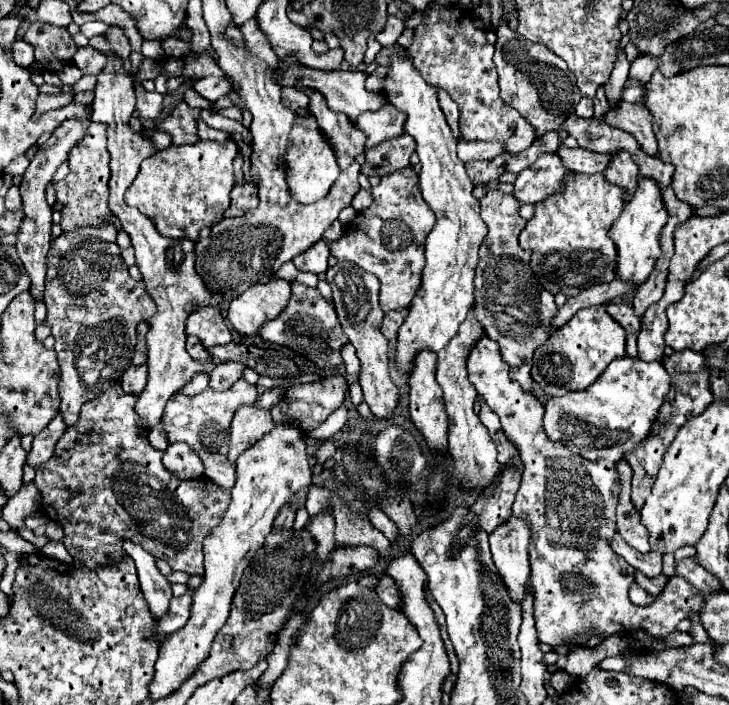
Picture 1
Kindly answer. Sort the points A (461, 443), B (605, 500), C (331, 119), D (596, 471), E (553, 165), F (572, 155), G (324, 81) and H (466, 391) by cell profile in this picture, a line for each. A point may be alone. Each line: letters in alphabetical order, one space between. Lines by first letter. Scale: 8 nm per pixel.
A H
B D
C
E
F
G

